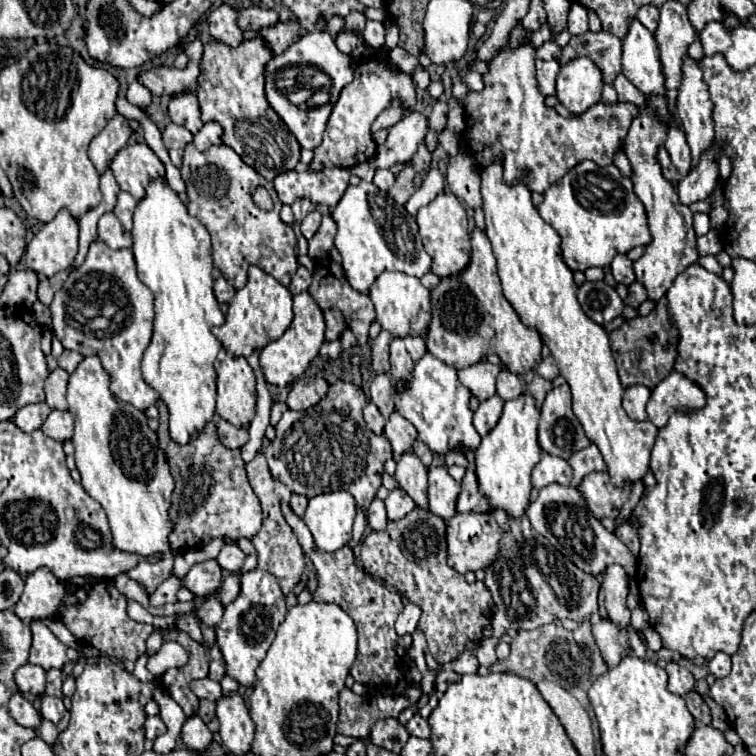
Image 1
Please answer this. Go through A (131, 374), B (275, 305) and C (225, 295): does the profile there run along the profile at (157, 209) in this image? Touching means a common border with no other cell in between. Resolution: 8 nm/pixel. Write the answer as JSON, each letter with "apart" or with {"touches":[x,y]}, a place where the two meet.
{"A":{"touches":[152,325]},"B":{"touches":[216,335]},"C":{"touches":[213,292]}}

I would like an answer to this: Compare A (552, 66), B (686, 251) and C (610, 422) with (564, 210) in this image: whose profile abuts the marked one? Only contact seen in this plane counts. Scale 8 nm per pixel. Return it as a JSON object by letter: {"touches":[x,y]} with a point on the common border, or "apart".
{"A":"apart","B":{"touches":[645,211]},"C":{"touches":[559,237]}}

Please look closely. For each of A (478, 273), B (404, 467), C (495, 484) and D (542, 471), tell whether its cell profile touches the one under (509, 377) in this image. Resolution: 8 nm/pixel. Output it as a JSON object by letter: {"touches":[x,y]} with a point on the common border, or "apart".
{"A":{"touches":[514,373]},"B":"apart","C":{"touches":[514,398]},"D":"apart"}

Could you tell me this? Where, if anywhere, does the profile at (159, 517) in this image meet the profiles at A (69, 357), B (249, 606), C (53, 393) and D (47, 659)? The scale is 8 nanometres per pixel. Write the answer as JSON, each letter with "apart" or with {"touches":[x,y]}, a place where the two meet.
{"A":{"touches":[77,365]},"B":"apart","C":{"touches":[66,386]},"D":"apart"}

